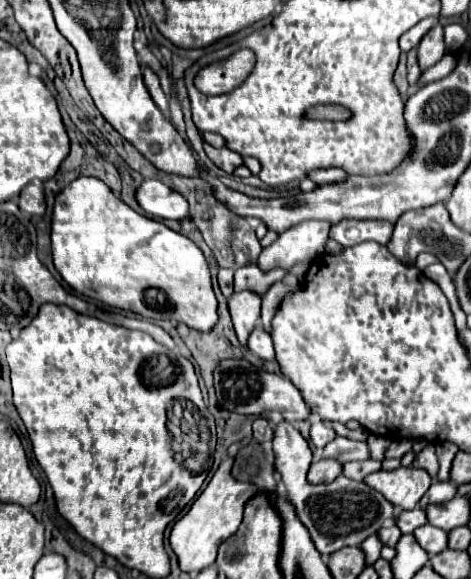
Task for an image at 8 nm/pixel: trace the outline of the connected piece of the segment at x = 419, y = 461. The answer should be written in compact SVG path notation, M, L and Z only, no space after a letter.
M426 446L422 452L418 452L412 466L414 468L424 468L426 472L430 472L432 478L436 478L436 474L438 474L438 458L436 458L436 452L434 452L434 446Z

